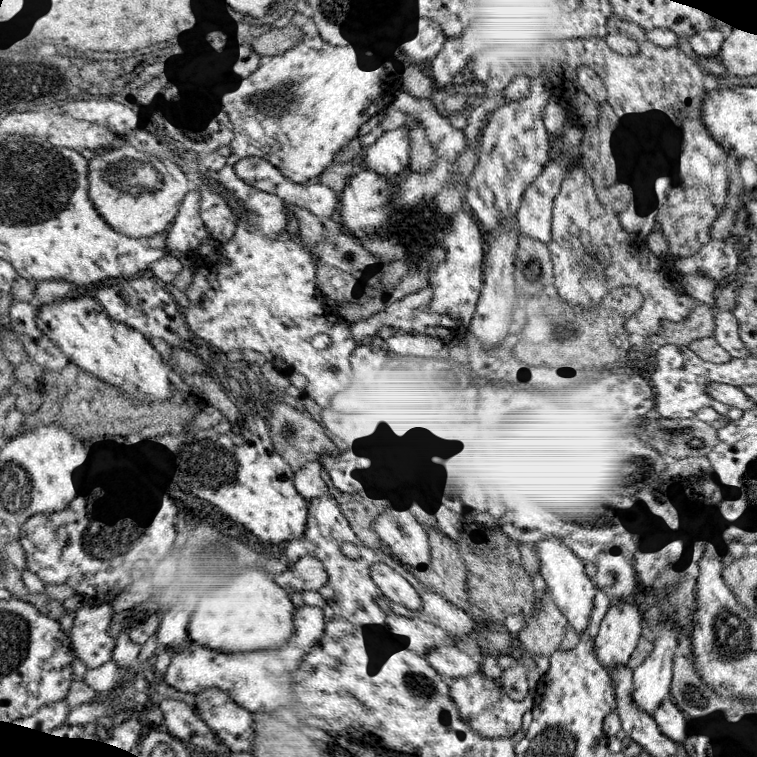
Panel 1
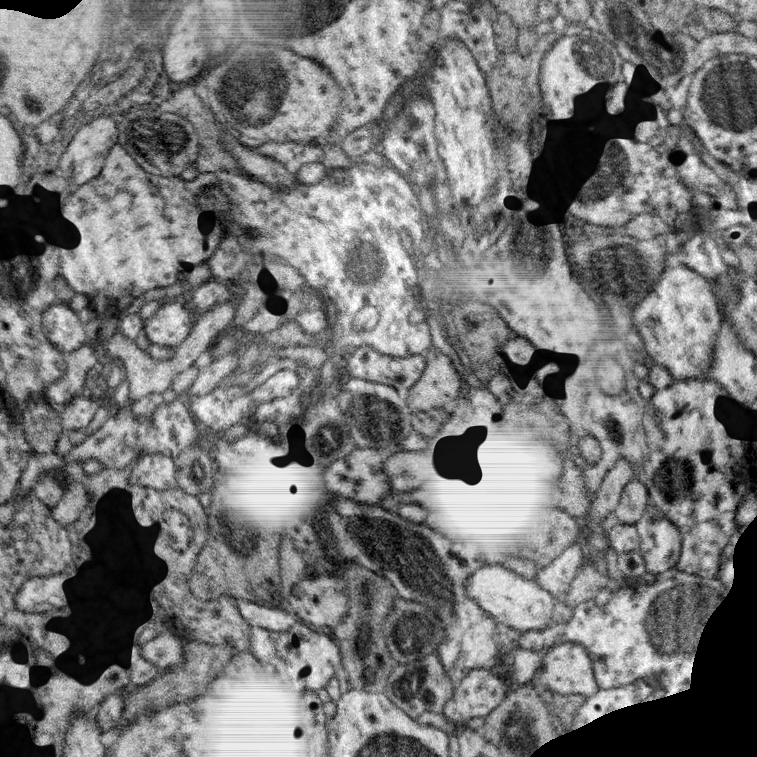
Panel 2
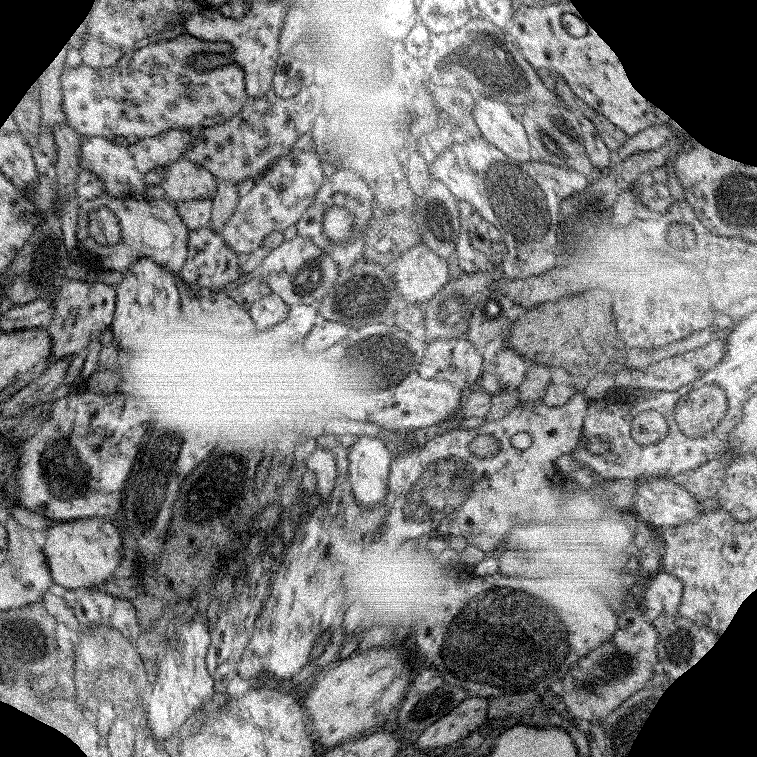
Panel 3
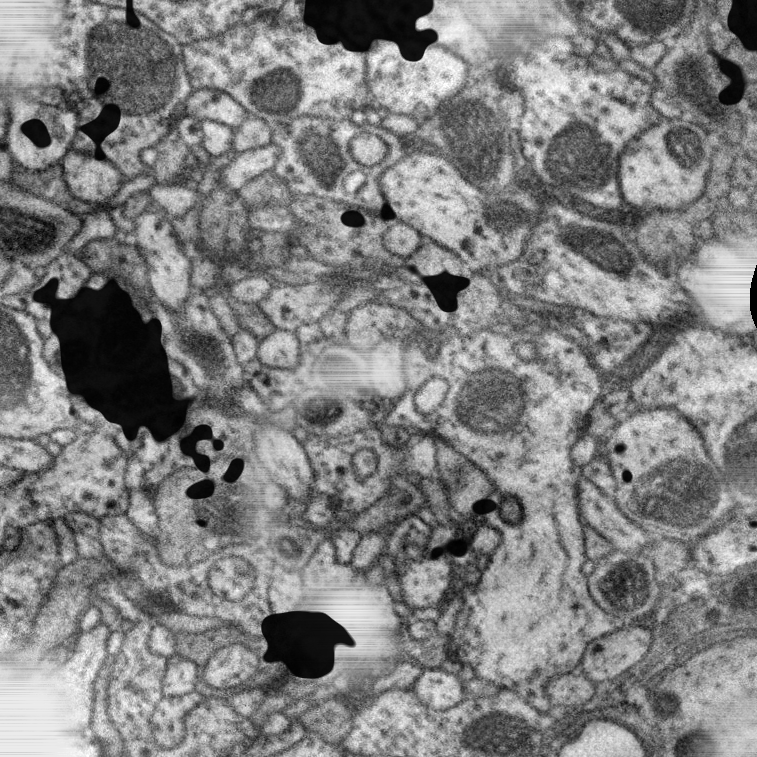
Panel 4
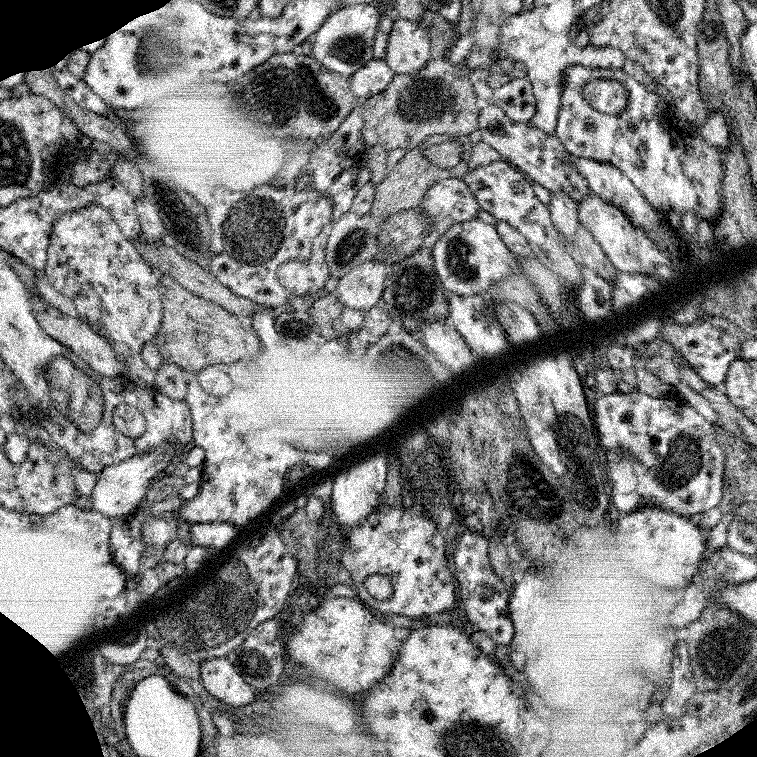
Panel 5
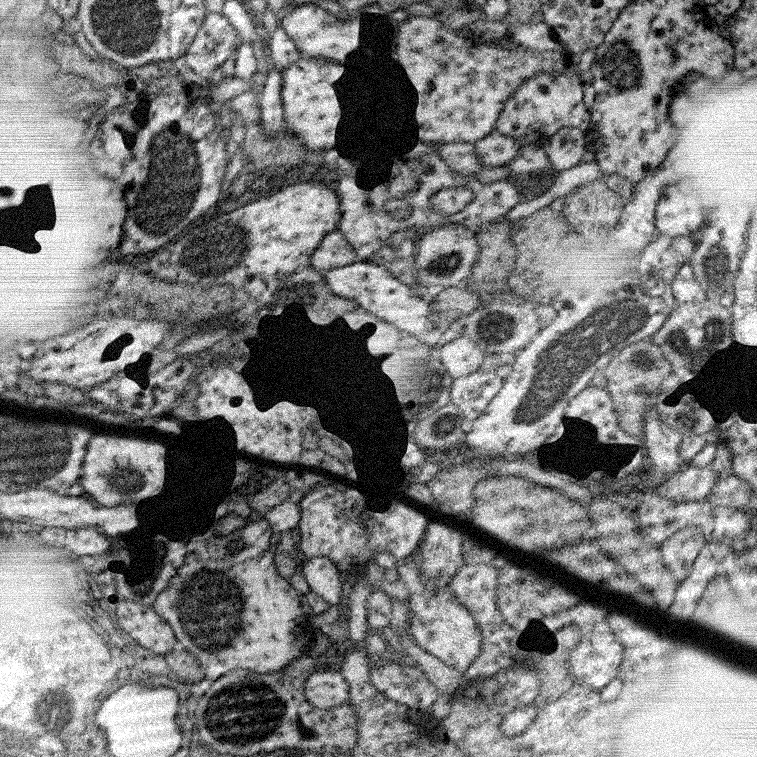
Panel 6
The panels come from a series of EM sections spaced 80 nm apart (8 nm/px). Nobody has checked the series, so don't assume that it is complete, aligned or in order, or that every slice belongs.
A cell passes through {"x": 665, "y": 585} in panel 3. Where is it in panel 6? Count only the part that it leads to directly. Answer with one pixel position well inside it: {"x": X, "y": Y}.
{"x": 328, "y": 690}

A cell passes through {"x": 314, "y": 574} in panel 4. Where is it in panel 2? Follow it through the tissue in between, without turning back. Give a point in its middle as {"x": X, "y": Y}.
{"x": 122, "y": 439}

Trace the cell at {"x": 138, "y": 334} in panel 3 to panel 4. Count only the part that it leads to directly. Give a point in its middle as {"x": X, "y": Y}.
{"x": 411, "y": 77}

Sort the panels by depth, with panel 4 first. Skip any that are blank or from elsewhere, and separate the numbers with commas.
4, 2, 1, 6, 5, 3

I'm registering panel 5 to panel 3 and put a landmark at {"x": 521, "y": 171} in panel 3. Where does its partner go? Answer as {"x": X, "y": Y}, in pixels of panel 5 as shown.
{"x": 243, "y": 199}

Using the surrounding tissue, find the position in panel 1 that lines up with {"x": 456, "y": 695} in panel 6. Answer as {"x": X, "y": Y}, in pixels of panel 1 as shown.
{"x": 541, "y": 80}

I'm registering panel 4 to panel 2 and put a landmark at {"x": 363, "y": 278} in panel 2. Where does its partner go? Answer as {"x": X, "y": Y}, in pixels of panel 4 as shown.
{"x": 473, "y": 400}

